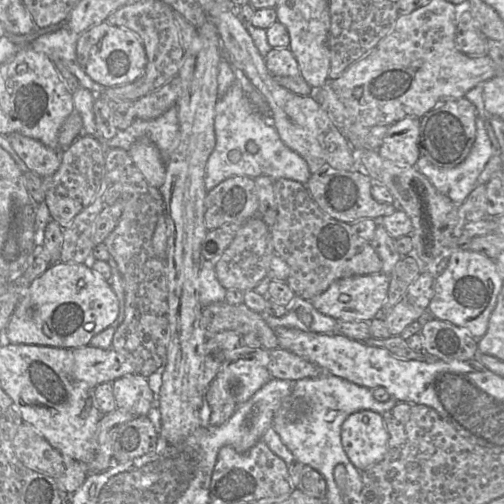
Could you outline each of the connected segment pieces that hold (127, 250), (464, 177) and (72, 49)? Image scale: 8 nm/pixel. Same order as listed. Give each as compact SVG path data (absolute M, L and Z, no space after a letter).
M108 148L105 154L104 176L120 191L119 198L124 200L124 208L118 224L106 237L104 244L115 260L122 276L125 295L125 317L114 333L112 348L132 358L135 373L149 377L159 368L164 368L170 339L168 320L167 261L159 259L153 250L152 237L159 217L165 212L165 202L159 188L151 186L134 164L128 151L122 148Z
M477 117L476 139L467 158L454 168L441 168L420 156L416 168L433 186L461 205L476 187L476 181L493 155L492 144L485 128L485 120Z
M67 27L39 35L28 45L34 51L45 54L53 63L62 63L76 78L79 85L98 95L105 87L93 81L81 68L76 57L79 34Z

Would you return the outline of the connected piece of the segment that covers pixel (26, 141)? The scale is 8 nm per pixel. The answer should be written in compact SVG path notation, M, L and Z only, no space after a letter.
M17 132L6 137L28 169L40 177L49 176L59 168L60 151L53 150L42 142Z

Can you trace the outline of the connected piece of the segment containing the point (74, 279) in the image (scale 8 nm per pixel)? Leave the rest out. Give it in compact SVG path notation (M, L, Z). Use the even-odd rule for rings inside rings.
M57 262L51 264L51 266L44 273L35 278L24 289L23 295L18 304L16 305L10 317L10 320L5 327L5 332L8 342L13 344L33 344L33 345L74 349L81 346L89 345L91 338L96 334L98 334L99 332L101 332L102 330L109 327L117 319L118 314L119 314L118 298L113 289L111 288L109 282L106 279L104 279L99 272L95 271L91 267L88 267L85 263Z

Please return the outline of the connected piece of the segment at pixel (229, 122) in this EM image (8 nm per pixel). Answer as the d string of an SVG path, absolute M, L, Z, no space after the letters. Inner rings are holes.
M236 80L215 105L214 131L215 147L205 167L205 189L207 192L232 176L256 178L267 175L273 180L285 178L304 185L311 176L307 162L282 142L276 129L269 121L269 116L254 108L243 93L240 83ZM248 141L255 142L258 146L257 153L251 154L246 150ZM231 150L238 150L241 153L241 159L237 163L232 163L228 159L228 152Z

